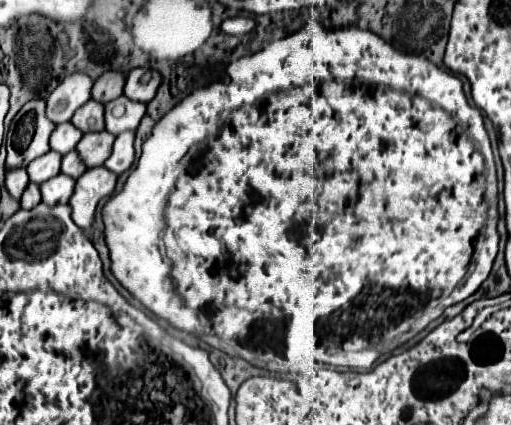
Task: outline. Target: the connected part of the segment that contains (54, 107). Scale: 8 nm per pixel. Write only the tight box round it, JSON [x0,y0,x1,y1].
[47,72,93,124]

